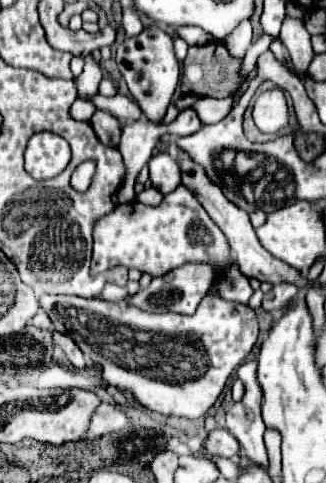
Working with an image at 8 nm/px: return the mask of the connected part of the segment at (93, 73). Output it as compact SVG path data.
M90 57L86 59L86 65L84 65L84 73L78 75L76 79L76 87L78 87L78 97L84 99L88 95L96 95L98 93L98 83L102 79L102 73L100 73L100 67L96 63L90 61Z

